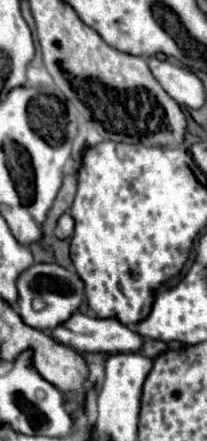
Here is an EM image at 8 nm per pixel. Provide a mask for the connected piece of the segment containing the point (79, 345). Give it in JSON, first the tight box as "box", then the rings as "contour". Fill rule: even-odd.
{"box":[51,312,143,352],"contour":[[[75,312],[69,320],[51,330],[51,338],[59,344],[67,344],[77,352],[137,352],[143,338],[117,320],[101,320],[81,312]]]}

